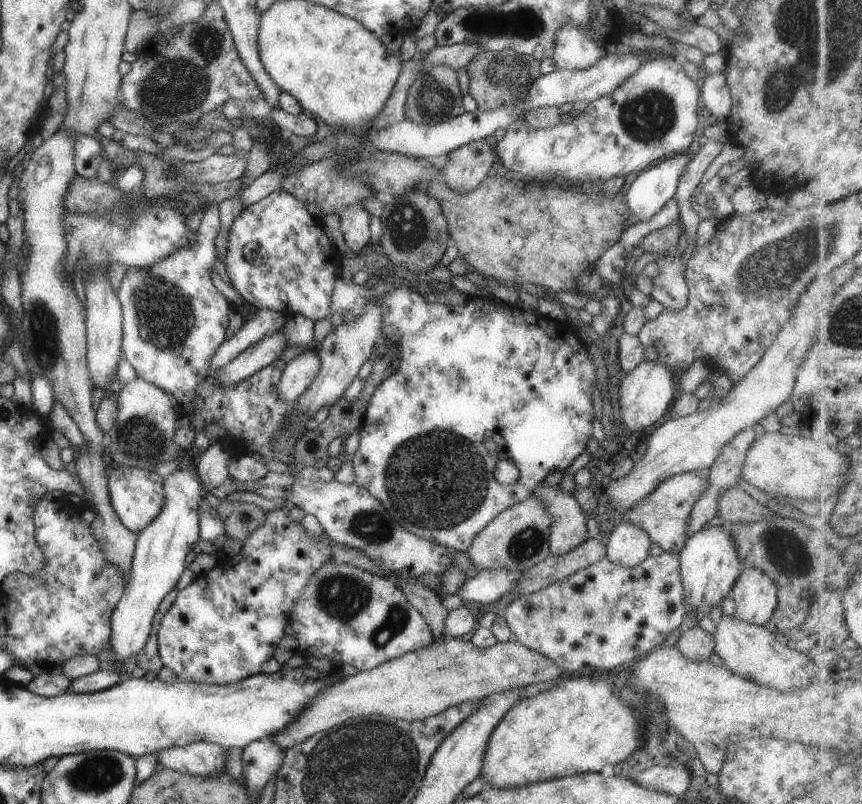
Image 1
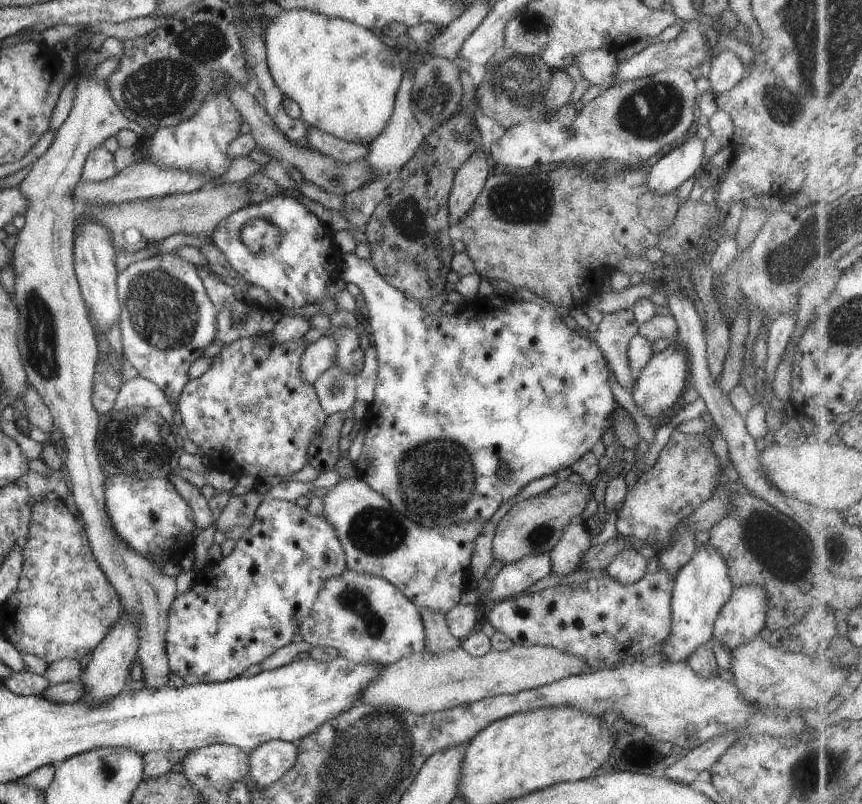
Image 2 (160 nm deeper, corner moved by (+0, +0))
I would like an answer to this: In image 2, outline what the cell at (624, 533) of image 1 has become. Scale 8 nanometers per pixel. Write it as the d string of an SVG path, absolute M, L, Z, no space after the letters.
M631 549L622 550L606 566L607 576L622 585L637 582L645 574L645 560Z

